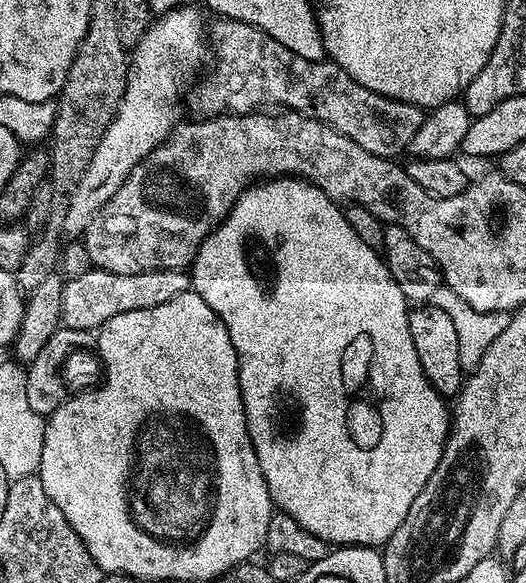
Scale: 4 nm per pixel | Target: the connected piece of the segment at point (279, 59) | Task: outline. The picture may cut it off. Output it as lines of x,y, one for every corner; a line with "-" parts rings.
224,18
214,21
207,36
217,65
197,92
197,100
205,111
202,113
256,112
270,100
273,103
270,105
322,120
371,154
390,158
397,158
401,151
404,153
415,134
419,134
427,115
426,109
375,94
375,90
367,90
367,86
359,86
347,70
328,58
299,58
299,54
287,50
283,42
275,42
271,34
247,22

